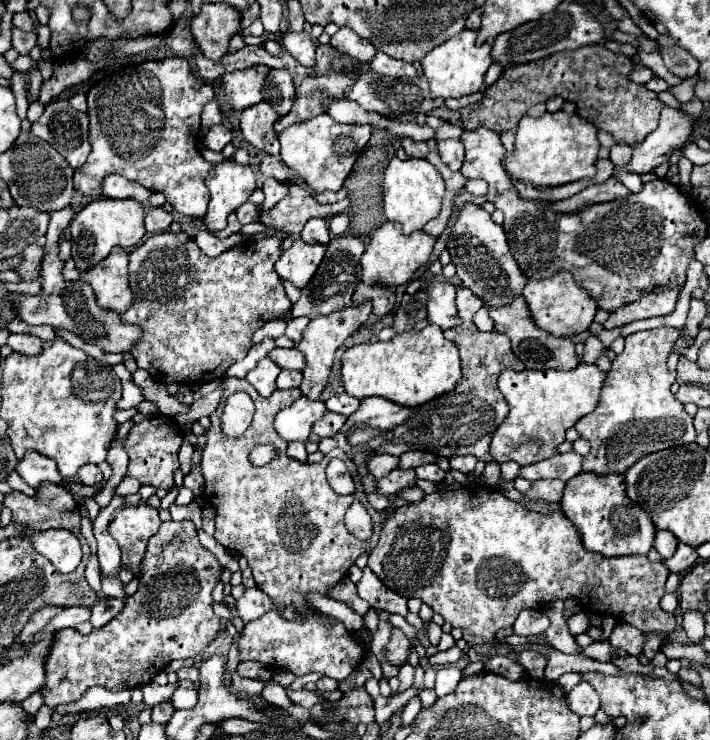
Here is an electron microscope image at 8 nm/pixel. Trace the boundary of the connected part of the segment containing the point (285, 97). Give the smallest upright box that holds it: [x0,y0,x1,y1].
[262,69,294,115]

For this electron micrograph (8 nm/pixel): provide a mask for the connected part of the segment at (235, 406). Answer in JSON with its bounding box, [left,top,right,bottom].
[224,393,254,437]

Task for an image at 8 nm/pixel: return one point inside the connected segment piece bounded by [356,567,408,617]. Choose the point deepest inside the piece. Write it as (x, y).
(370, 588)

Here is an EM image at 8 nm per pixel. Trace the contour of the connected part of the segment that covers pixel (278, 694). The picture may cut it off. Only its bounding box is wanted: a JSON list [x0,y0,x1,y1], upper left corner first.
[262,679,308,723]

